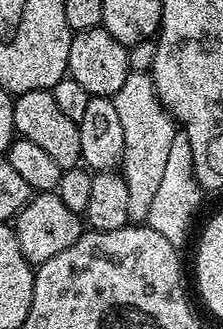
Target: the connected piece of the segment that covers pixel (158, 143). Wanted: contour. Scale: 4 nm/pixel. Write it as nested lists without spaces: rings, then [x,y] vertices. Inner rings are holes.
[[[130,71],[127,81],[112,95],[119,121],[123,124],[123,157],[120,170],[127,181],[128,214],[134,224],[146,222],[155,193],[163,180],[171,141],[179,132],[178,124],[159,101],[153,84],[152,74],[144,71]]]

